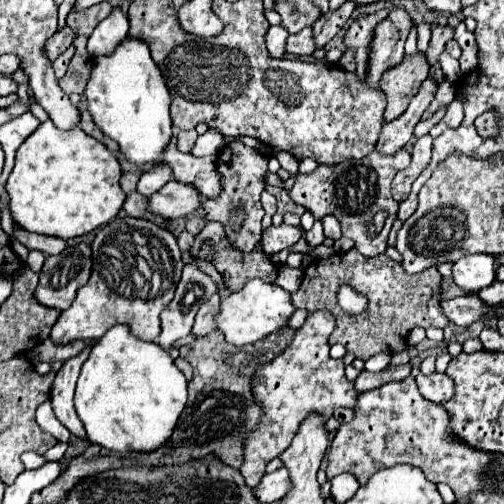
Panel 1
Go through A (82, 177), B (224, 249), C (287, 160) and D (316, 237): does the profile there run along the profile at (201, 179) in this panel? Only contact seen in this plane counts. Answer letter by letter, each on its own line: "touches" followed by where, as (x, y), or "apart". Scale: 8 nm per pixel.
A: apart
B: apart
C: apart
D: apart

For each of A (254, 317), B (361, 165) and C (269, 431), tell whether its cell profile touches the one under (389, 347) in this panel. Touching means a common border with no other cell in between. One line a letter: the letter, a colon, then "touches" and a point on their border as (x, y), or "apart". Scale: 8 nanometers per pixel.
A: touches (293, 302)
B: touches (364, 254)
C: touches (332, 316)

